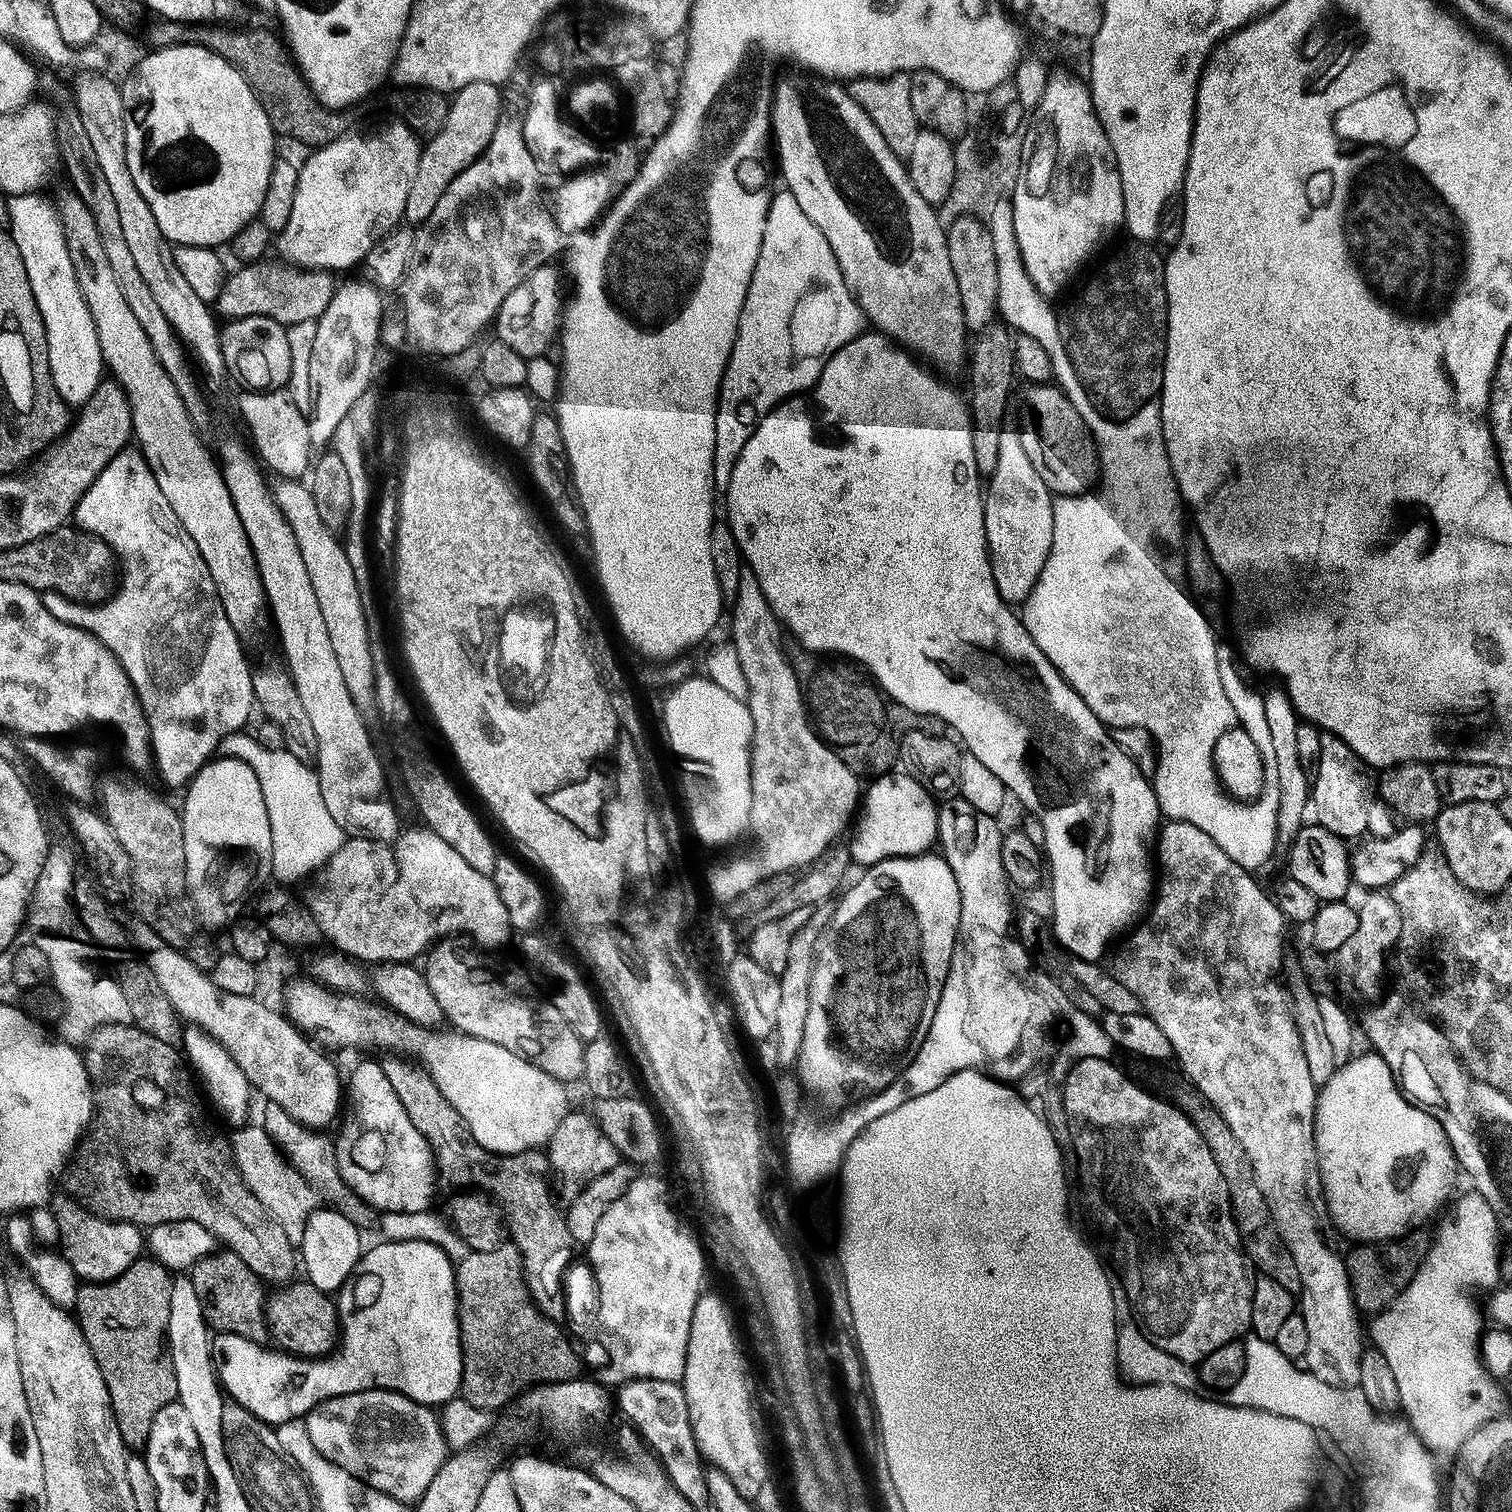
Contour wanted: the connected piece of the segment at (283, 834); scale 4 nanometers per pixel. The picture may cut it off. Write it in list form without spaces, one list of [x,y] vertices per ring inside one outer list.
[[[238,731],[220,743],[219,751],[246,762],[254,774],[258,774],[258,786],[262,786],[262,798],[266,802],[266,814],[270,814],[270,838],[272,839],[272,876],[292,884],[304,880],[312,871],[323,869],[328,860],[344,845],[346,833],[326,810],[322,802],[320,778],[309,765],[283,747],[267,748],[252,736]]]

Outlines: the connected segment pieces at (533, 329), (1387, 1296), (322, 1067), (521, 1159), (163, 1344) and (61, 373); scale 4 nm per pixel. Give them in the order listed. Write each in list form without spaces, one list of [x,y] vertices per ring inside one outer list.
[[[548,266],[535,268],[530,274],[532,284],[520,283],[515,295],[500,309],[494,324],[494,328],[500,331],[497,332],[498,339],[525,358],[545,355],[552,344],[552,328],[559,329],[562,324],[560,280],[550,269]]]
[[[1413,1230],[1404,1236],[1397,1236],[1395,1240],[1386,1240],[1377,1244],[1361,1243],[1352,1253],[1347,1253],[1348,1278],[1352,1283],[1352,1297],[1356,1300],[1357,1309],[1364,1314],[1382,1312],[1414,1279],[1416,1272],[1428,1257],[1429,1247],[1430,1236],[1428,1240],[1424,1230]]]
[[[151,923],[140,924],[130,932],[134,944],[146,951],[152,952],[146,956],[151,970],[166,998],[170,998],[170,1006],[180,1015],[180,1019],[189,1025],[202,1029],[207,1036],[212,1036],[225,1050],[242,1066],[242,1074],[252,1083],[253,1089],[260,1092],[268,1100],[273,1100],[282,1111],[285,1117],[296,1120],[308,1129],[320,1130],[324,1128],[336,1116],[336,1111],[342,1108],[342,1076],[336,1073],[336,1068],[319,1052],[321,1049],[307,1035],[304,1035],[287,1015],[275,1012],[267,1008],[256,996],[243,996],[242,994],[226,994],[218,986],[214,986],[209,973],[198,970],[194,962],[181,949],[171,948],[165,944],[160,933],[156,931]]]
[[[388,1054],[385,1057],[379,1061],[382,1070],[386,1078],[390,1078],[390,1086],[394,1086],[398,1102],[402,1102],[406,1114],[410,1114],[410,1122],[418,1126],[418,1134],[422,1134],[422,1138],[426,1138],[428,1145],[432,1147],[437,1169],[442,1170],[443,1175],[445,1172],[454,1183],[462,1184],[458,1186],[480,1189],[501,1205],[508,1204],[506,1232],[507,1235],[508,1232],[512,1235],[509,1236],[511,1243],[520,1251],[528,1295],[543,1316],[553,1322],[563,1321],[564,1278],[574,1260],[574,1241],[568,1229],[568,1217],[556,1205],[557,1197],[548,1177],[550,1165],[547,1155],[543,1151],[533,1150],[513,1156],[499,1156],[496,1152],[478,1146],[478,1142],[474,1142],[474,1134],[470,1134],[466,1122],[462,1122],[462,1114],[454,1110],[442,1090],[438,1090],[434,1078],[430,1078],[430,1074],[420,1063],[400,1054]]]
[[[141,1258],[133,1262],[118,1278],[103,1282],[84,1282],[76,1293],[74,1316],[98,1370],[106,1382],[114,1418],[122,1434],[125,1449],[143,1450],[148,1447],[150,1426],[154,1426],[154,1414],[162,1406],[173,1403],[178,1394],[178,1378],[174,1374],[172,1354],[168,1350],[168,1323],[170,1322],[170,1293],[173,1273],[162,1267],[154,1258]]]
[[[44,194],[13,196],[7,202],[7,223],[14,246],[18,246],[18,254],[22,254],[26,278],[30,278],[30,290],[42,314],[54,386],[65,404],[83,406],[98,390],[106,369],[98,346],[94,318],[90,318],[90,310],[82,298],[74,266],[70,262],[60,213],[57,205],[53,201],[51,204]]]

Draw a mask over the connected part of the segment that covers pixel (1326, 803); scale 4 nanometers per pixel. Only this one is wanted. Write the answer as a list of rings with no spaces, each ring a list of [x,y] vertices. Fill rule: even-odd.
[[[1332,732],[1319,733],[1315,756],[1316,776],[1314,772],[1310,780],[1310,808],[1313,813],[1316,811],[1315,823],[1321,824],[1345,842],[1363,837],[1366,833],[1366,806],[1374,796],[1374,776],[1371,776],[1373,773],[1369,765]]]

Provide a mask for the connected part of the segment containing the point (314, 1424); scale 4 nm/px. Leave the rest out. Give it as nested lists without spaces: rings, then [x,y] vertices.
[[[383,1388],[331,1396],[316,1408],[311,1408],[302,1421],[318,1454],[322,1454],[352,1476],[357,1476],[374,1490],[385,1492],[390,1498],[401,1500],[409,1506],[415,1505],[422,1494],[426,1494],[426,1486],[434,1482],[434,1474],[438,1474],[450,1455],[449,1446],[444,1440],[444,1431],[440,1429],[439,1415],[431,1407],[415,1404],[400,1392],[390,1392]]]

